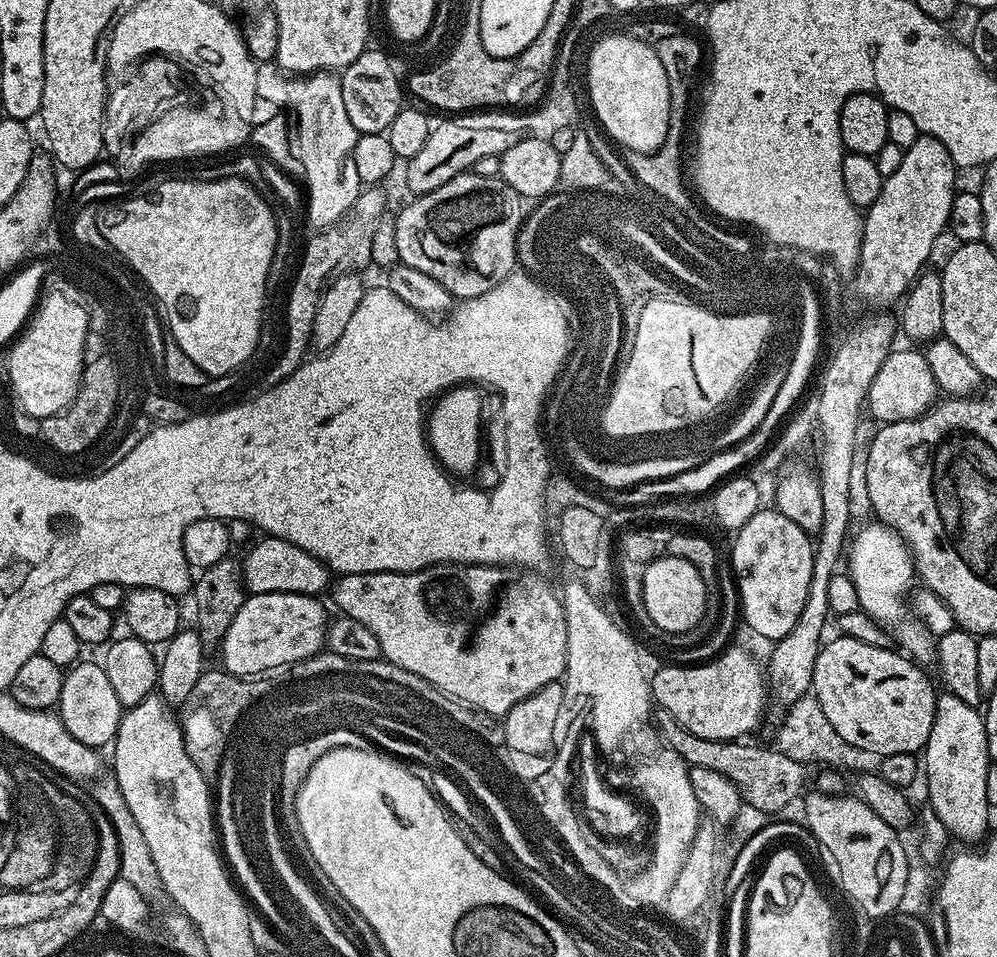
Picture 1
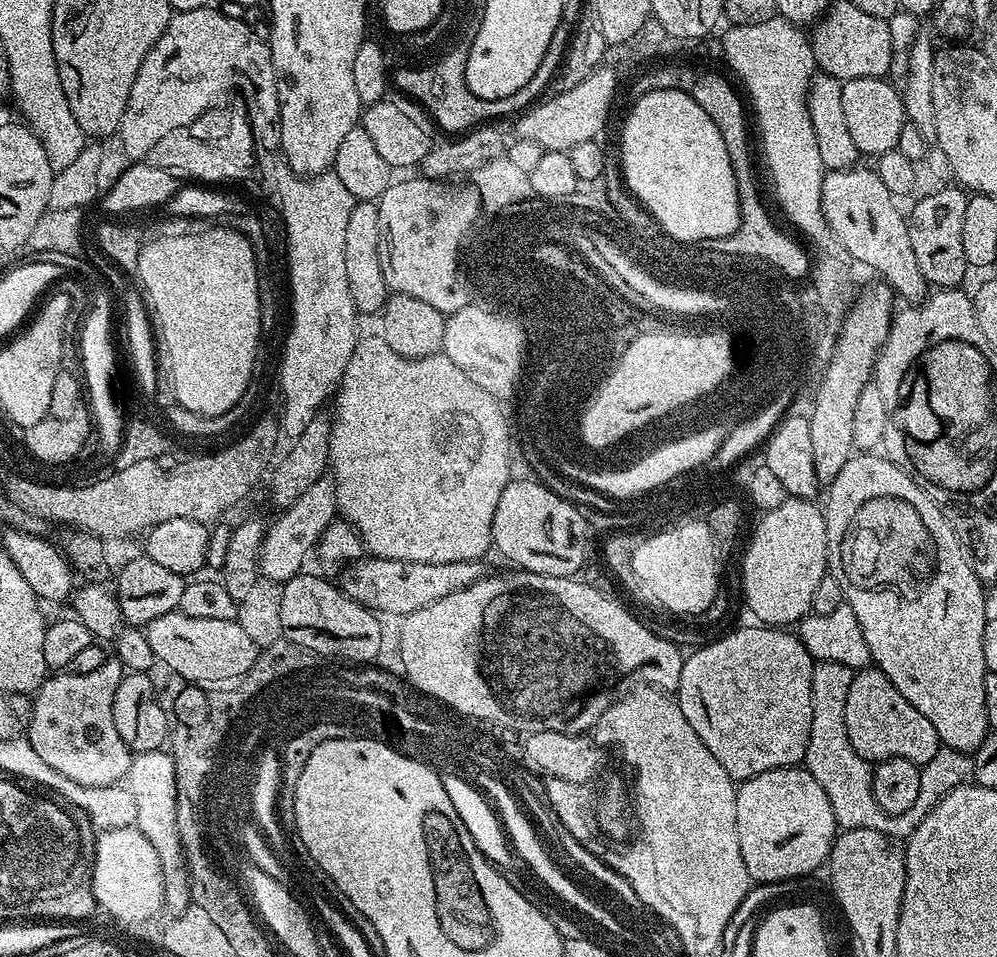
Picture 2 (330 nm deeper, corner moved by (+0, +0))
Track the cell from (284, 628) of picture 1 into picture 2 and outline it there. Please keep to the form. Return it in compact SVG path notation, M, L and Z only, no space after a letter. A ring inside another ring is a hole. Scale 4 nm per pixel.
M178 610L147 621L146 635L155 659L169 673L177 672L196 686L206 678L233 677L249 671L258 653L258 645L236 620L190 618Z

